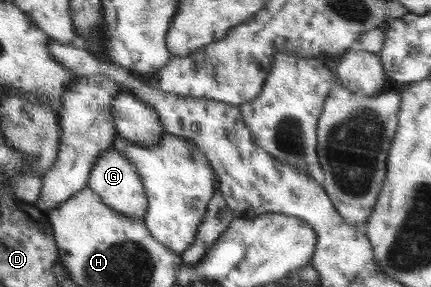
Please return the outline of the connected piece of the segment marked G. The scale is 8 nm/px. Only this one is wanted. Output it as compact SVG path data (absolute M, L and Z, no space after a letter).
M112 146L105 153L102 153L93 163L87 187L98 194L102 198L102 202L120 212L120 214L143 220L148 207L147 195L136 166L128 160L126 154L117 151Z

